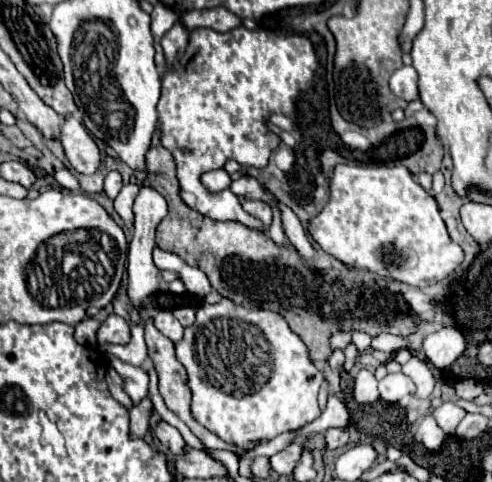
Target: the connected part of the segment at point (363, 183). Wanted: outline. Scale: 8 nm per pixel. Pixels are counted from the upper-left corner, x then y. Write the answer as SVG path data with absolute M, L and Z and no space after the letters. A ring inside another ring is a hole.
M400 162L338 164L330 178L330 200L324 210L310 220L308 230L326 254L338 258L350 270L364 268L410 286L436 284L452 274L464 260L462 248L454 244L446 232L436 200ZM384 254L400 256L402 266L384 264Z

